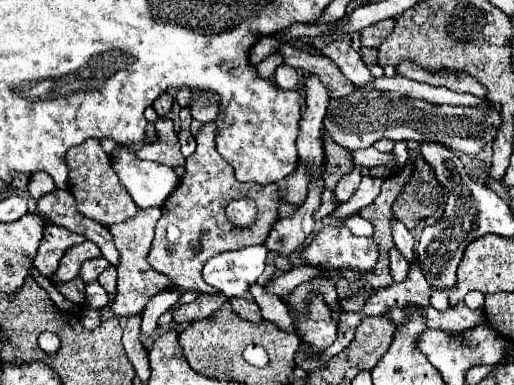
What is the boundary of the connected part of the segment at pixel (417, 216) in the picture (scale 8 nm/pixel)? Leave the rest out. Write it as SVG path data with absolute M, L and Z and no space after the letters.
M418 156L412 176L394 204L394 216L402 224L406 224L408 230L414 230L424 218L428 218L436 210L438 204L434 202L440 202L442 198L444 190L440 184L436 184L430 164Z

